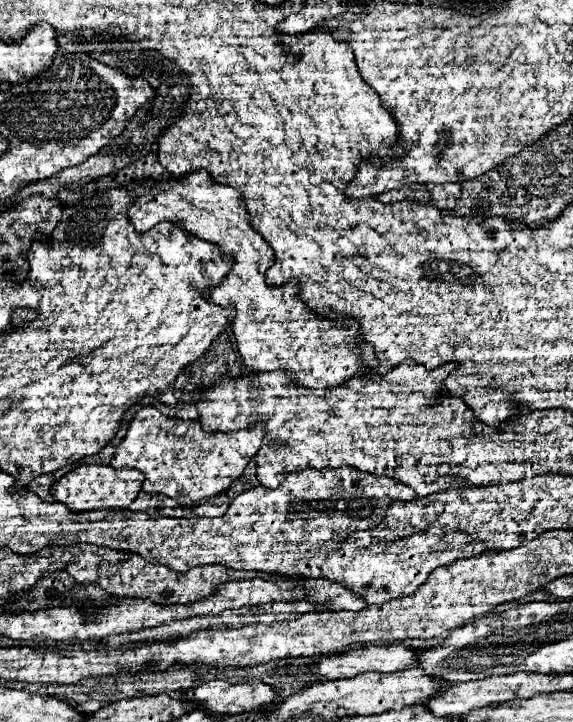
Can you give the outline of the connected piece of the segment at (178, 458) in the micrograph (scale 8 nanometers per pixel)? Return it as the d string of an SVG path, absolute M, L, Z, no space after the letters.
M143 406L129 422L127 436L117 446L111 466L137 468L147 474L143 488L147 494L165 494L175 498L181 506L193 506L203 498L223 494L257 454L263 436L264 423L229 433L209 432L203 430L197 420L169 418L153 406Z

